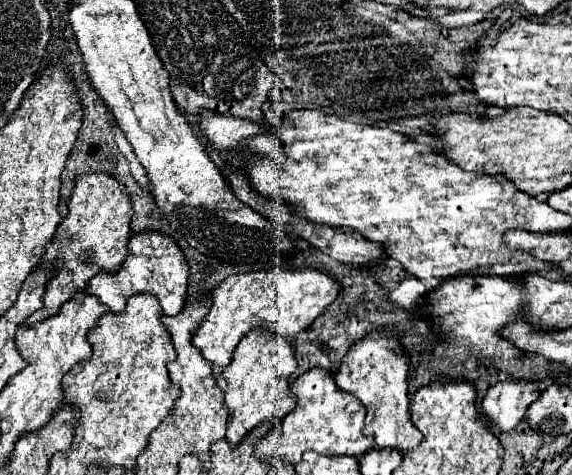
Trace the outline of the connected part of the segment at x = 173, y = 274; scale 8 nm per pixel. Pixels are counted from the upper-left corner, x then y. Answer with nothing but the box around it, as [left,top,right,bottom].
[87,232,189,316]

